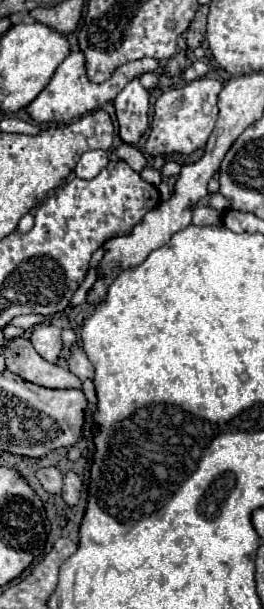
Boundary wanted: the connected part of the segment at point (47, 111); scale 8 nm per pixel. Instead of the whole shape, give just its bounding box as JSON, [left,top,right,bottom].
[27,51,159,123]

